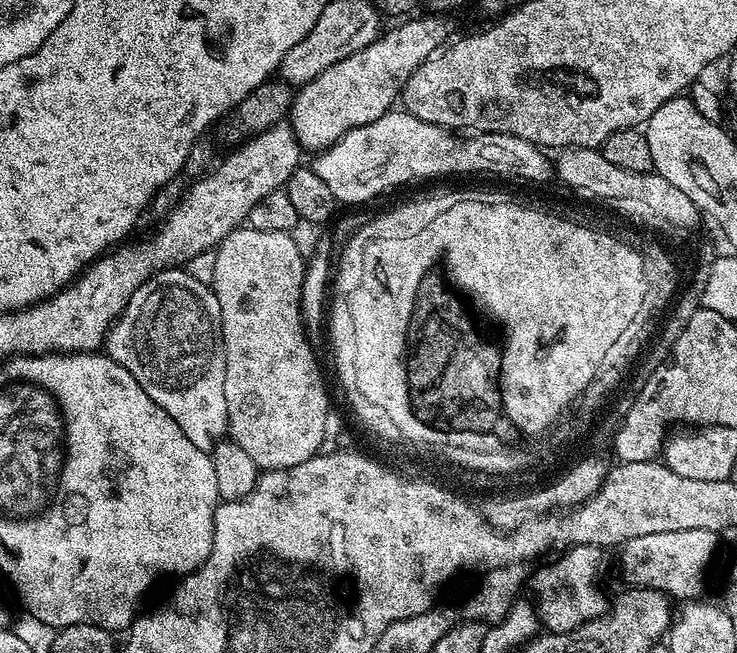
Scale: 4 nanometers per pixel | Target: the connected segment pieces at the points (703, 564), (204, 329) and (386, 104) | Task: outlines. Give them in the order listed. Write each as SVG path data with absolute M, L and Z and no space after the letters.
M670 530L662 534L642 534L619 545L620 572L631 587L658 590L673 601L699 601L704 596L704 575L716 552L716 540L717 533L710 530Z
M183 267L165 268L138 286L130 302L122 310L106 337L106 352L118 362L150 394L150 398L198 446L211 453L214 442L228 432L228 417L222 414L222 345L220 342L220 311L218 298L209 285L192 278Z
M420 15L397 23L400 24L397 28L389 32L387 29L364 49L327 67L322 74L298 88L292 102L290 123L301 149L308 151L309 148L312 154L319 154L350 129L366 126L393 111L395 104L392 103L401 99L404 83L412 77L414 70L425 64L453 35L452 24L448 21L451 19L447 15Z

